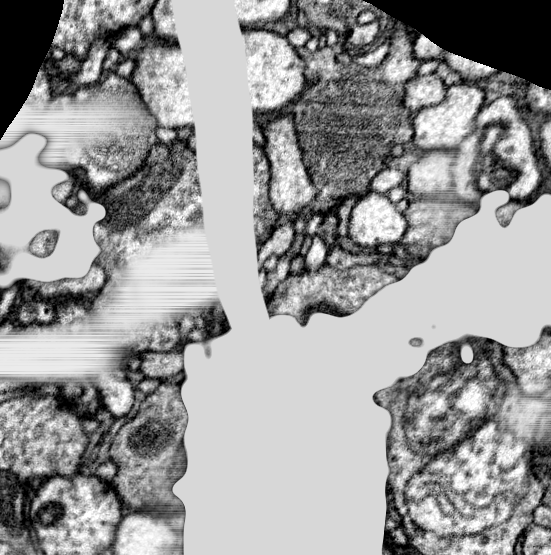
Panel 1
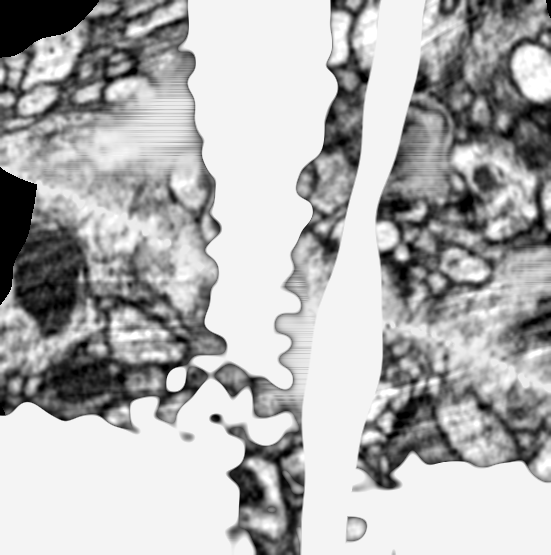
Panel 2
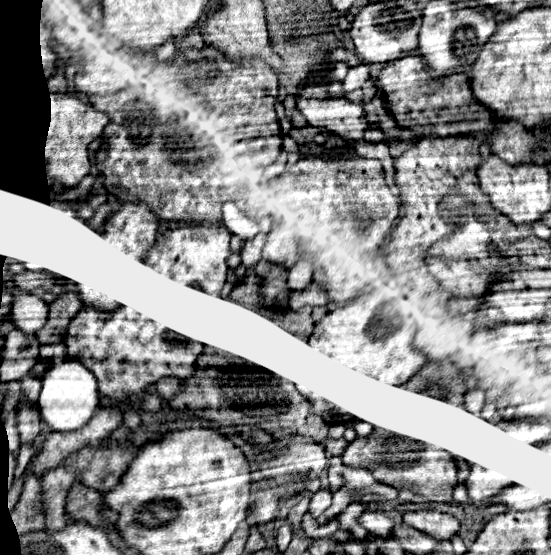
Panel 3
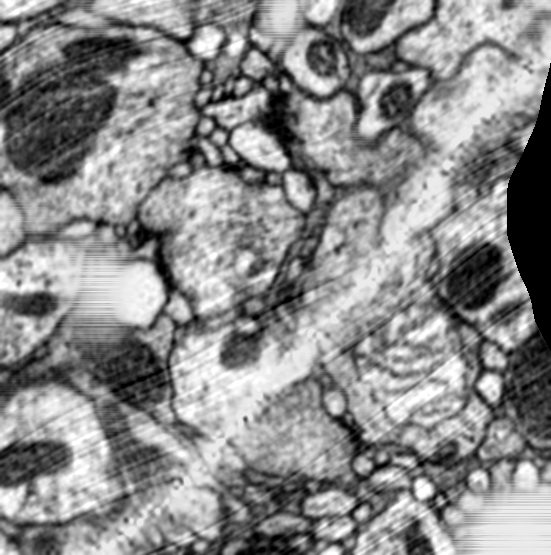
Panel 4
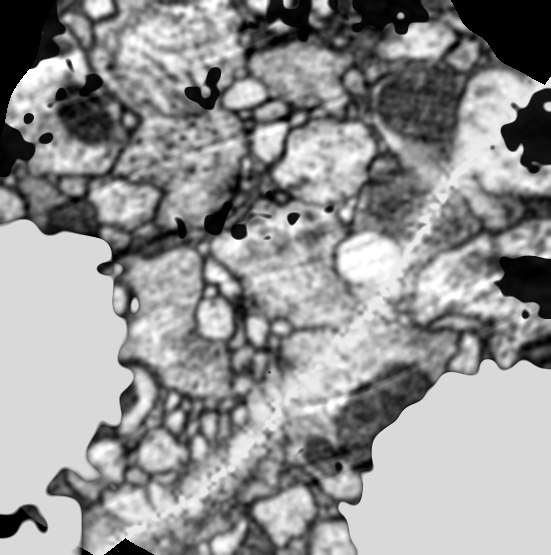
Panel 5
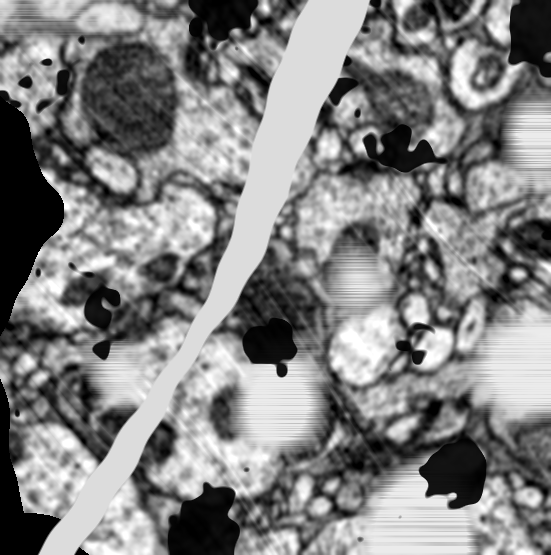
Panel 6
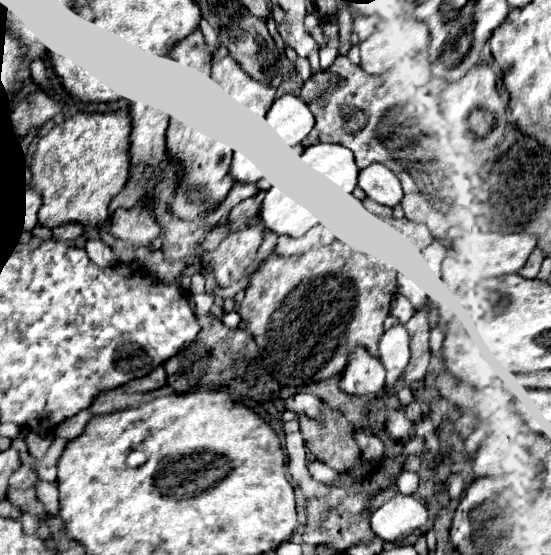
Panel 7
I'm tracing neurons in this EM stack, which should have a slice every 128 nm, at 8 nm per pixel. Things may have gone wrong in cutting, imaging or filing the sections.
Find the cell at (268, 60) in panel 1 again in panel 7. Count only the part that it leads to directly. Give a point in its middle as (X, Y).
(136, 20)

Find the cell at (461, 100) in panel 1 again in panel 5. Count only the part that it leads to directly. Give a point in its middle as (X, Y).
(103, 462)

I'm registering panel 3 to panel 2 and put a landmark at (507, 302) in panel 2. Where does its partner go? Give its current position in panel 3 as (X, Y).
(209, 169)

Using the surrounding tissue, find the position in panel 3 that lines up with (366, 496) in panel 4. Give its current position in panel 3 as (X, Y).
(467, 520)

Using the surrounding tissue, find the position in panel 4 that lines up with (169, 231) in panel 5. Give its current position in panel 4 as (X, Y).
(355, 219)

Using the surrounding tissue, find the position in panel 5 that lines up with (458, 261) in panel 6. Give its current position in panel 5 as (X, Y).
(206, 161)

